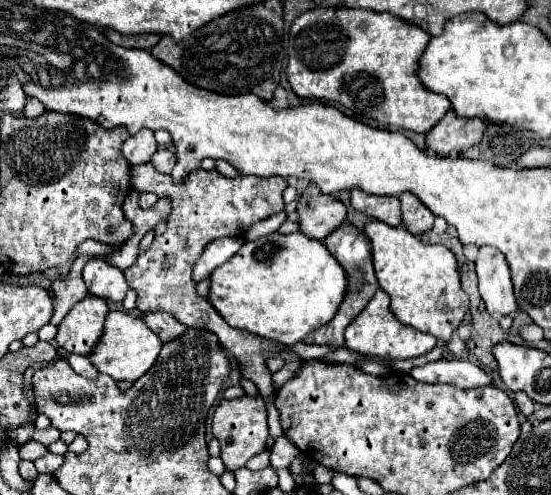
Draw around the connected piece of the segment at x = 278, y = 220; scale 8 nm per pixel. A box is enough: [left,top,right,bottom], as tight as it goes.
[246,211,286,241]

